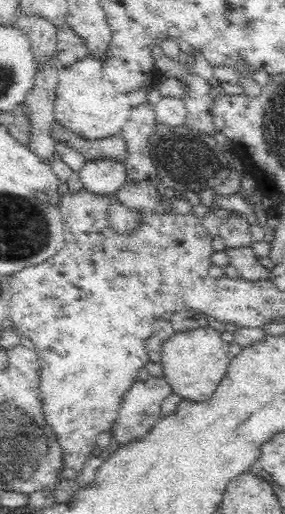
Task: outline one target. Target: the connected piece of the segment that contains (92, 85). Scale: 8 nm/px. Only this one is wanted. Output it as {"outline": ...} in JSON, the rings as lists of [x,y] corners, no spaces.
{"outline":[[[88,56],[80,59],[79,61],[73,62],[70,66],[63,67],[59,72],[58,86],[56,88],[56,100],[54,107],[54,122],[60,124],[65,129],[68,129],[86,140],[98,140],[98,138],[108,138],[109,136],[116,136],[120,134],[120,130],[124,128],[126,121],[130,119],[132,109],[136,106],[131,104],[128,97],[129,93],[142,91],[147,94],[147,90],[151,91],[152,80],[156,80],[157,76],[146,73],[144,74],[144,80],[140,84],[138,90],[130,90],[130,92],[118,92],[114,88],[112,82],[104,80],[102,76],[102,59],[94,56]]]}

